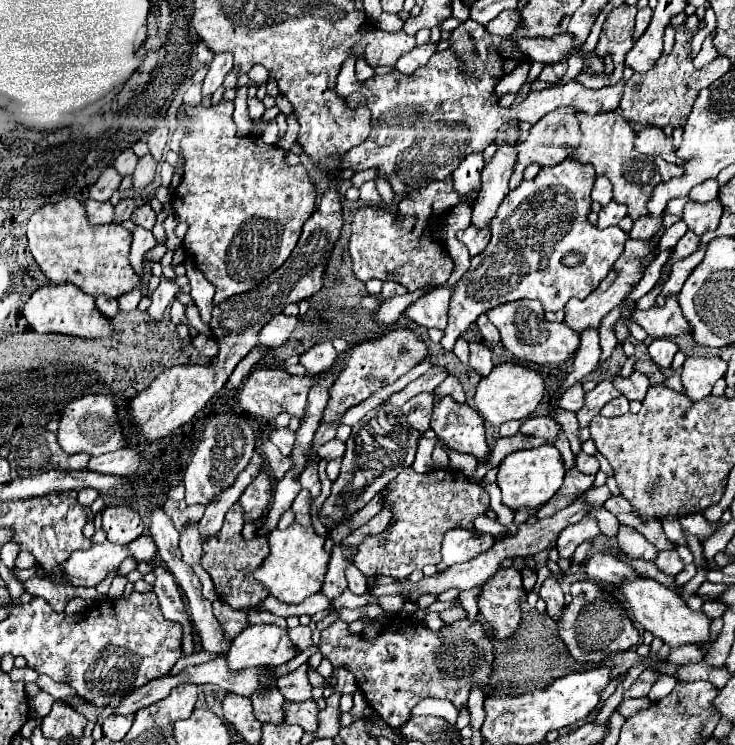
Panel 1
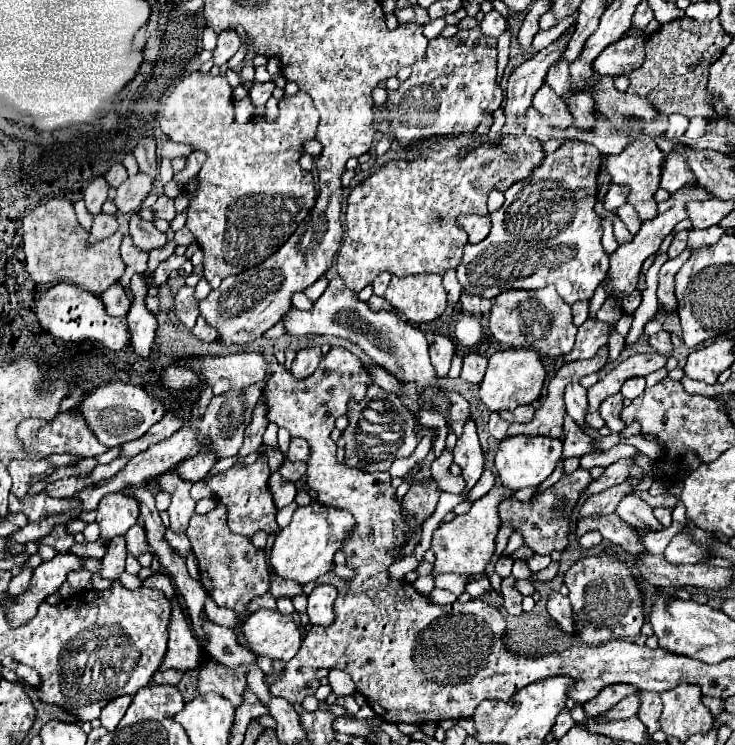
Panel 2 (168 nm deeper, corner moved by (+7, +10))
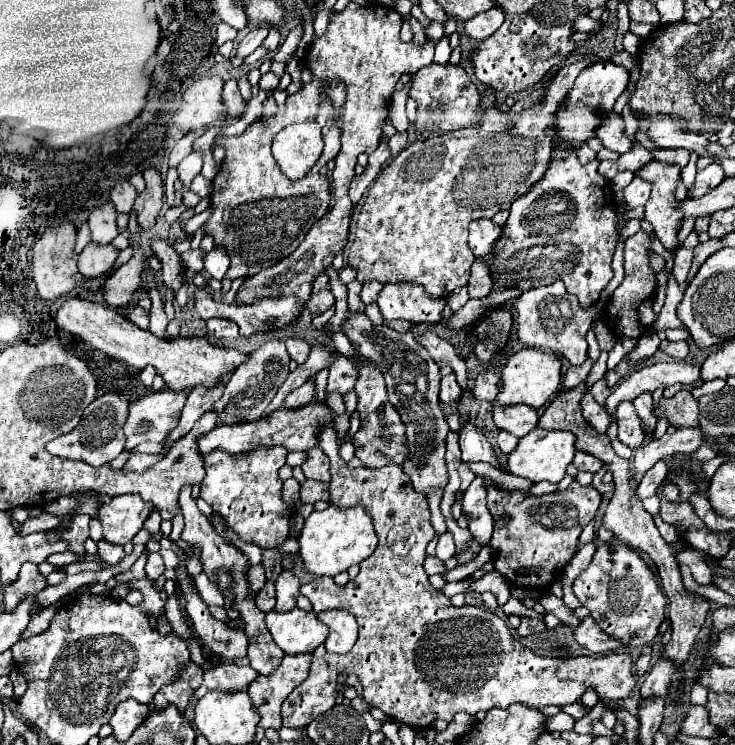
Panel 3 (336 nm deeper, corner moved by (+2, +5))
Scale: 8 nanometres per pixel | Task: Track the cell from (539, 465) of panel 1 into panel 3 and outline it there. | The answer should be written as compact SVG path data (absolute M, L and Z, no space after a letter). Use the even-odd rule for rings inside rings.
M537 427L525 437L521 437L517 447L509 453L507 471L519 477L525 477L533 483L537 481L559 483L565 477L567 465L573 461L573 455L575 455L573 443L575 443L575 435L571 435L569 431L543 431Z

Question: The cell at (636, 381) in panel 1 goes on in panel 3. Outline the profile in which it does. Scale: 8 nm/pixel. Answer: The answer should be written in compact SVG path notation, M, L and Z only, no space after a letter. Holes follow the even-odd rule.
M651 393L639 395L639 399L635 399L633 405L635 405L639 417L643 419L643 423L645 423L647 429L649 429L649 435L651 435L651 431L655 429L655 423L657 423L657 419L655 419L653 413L651 413Z

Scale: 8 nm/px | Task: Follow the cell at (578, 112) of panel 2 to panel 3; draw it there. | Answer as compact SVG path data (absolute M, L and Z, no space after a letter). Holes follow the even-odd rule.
M599 111L599 127L595 129L595 137L599 137L603 147L611 151L627 153L631 149L631 141L625 137L623 117L613 111Z

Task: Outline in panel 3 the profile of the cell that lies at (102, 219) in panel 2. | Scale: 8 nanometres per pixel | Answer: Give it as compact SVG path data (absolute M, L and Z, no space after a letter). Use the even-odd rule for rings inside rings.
M89 243L79 255L79 273L89 279L103 275L109 267L113 267L119 249L113 243Z

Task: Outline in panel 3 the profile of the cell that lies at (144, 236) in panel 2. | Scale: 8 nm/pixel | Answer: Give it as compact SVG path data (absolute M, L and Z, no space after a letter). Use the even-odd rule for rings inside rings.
M151 237L149 241L155 257L161 261L161 281L167 285L167 287L173 287L173 291L177 291L183 283L183 277L179 275L181 273L181 263L179 263L179 255L177 251L167 243L167 239L163 237Z

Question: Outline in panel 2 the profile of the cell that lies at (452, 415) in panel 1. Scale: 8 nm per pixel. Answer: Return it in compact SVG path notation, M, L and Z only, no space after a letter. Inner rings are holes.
M472 418L466 422L464 434L456 442L452 454L454 454L454 462L462 468L462 478L466 480L466 488L462 490L462 496L466 496L472 490L472 486L478 482L484 470L484 454L478 442L476 424Z

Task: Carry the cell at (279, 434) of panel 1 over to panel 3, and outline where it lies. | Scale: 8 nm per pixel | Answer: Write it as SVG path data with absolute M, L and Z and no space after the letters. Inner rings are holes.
M313 447L311 451L307 451L307 459L301 465L303 473L307 479L317 479L317 481L329 481L329 459L327 455L323 455L323 451L319 451L319 447Z

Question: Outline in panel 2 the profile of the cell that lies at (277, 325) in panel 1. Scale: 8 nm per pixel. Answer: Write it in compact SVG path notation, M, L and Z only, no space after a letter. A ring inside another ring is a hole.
M332 278L326 292L316 300L312 310L296 310L290 308L290 312L284 316L284 324L288 334L294 336L308 336L308 334L326 334L326 336L338 336L354 342L364 354L368 354L378 366L382 366L386 372L390 372L400 382L414 382L418 390L418 400L410 400L406 394L400 396L402 404L418 416L422 410L422 394L428 388L436 386L436 370L430 362L428 354L428 342L424 338L424 332L414 328L412 324L404 322L394 312L372 312L368 304L358 300L358 294L344 286L342 278Z

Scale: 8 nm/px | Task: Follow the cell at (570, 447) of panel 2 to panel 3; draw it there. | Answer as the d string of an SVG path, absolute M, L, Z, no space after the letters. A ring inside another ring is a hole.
M577 451L577 453L575 453L575 457L573 457L573 465L575 465L577 469L591 471L591 473L597 473L597 471L601 469L603 461L601 461L601 459L597 459L597 457L593 457L593 455L589 455L589 453Z

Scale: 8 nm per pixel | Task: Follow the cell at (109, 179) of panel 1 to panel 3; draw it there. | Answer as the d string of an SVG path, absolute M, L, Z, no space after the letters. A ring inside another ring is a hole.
M111 201L99 205L97 209L91 211L89 215L89 229L91 229L91 239L97 243L109 243L115 239L119 233L117 223L115 223L115 205Z

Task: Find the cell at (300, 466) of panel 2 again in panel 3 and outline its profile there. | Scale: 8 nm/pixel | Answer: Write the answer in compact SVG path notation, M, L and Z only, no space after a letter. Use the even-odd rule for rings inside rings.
M315 479L301 481L301 503L315 503L315 501L329 501L327 483Z

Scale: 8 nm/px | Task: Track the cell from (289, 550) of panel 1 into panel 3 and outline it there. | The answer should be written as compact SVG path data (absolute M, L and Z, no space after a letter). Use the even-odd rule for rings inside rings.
M329 505L325 511L313 511L301 529L299 535L299 553L297 557L303 563L303 569L315 577L335 577L341 571L347 571L351 565L367 559L377 547L377 535L373 531L371 517L363 507L341 509Z

